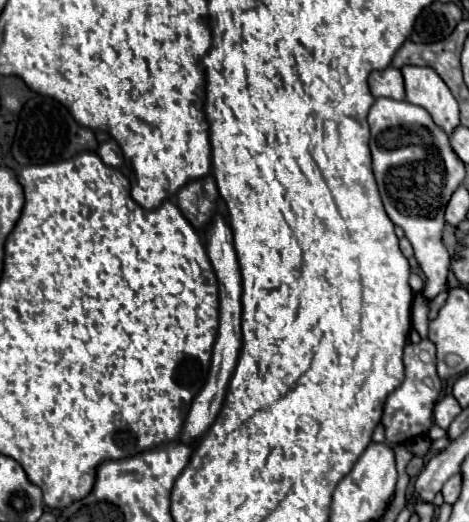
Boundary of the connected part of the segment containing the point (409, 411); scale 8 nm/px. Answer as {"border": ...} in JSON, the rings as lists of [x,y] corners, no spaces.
{"border":[[[423,339],[419,343],[407,343],[403,363],[405,363],[405,381],[387,397],[381,419],[385,425],[385,439],[393,445],[407,443],[419,435],[429,433],[433,405],[441,395],[441,383],[435,369],[435,345],[429,339]]]}

